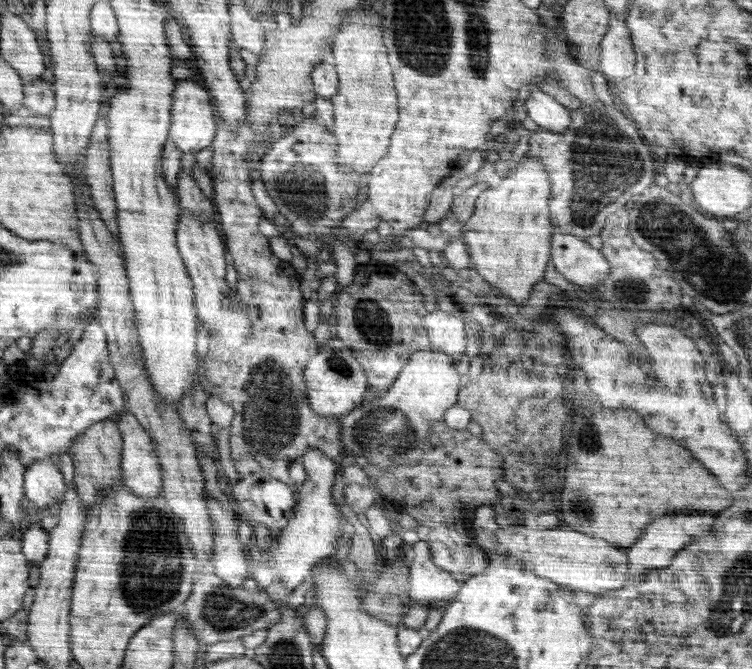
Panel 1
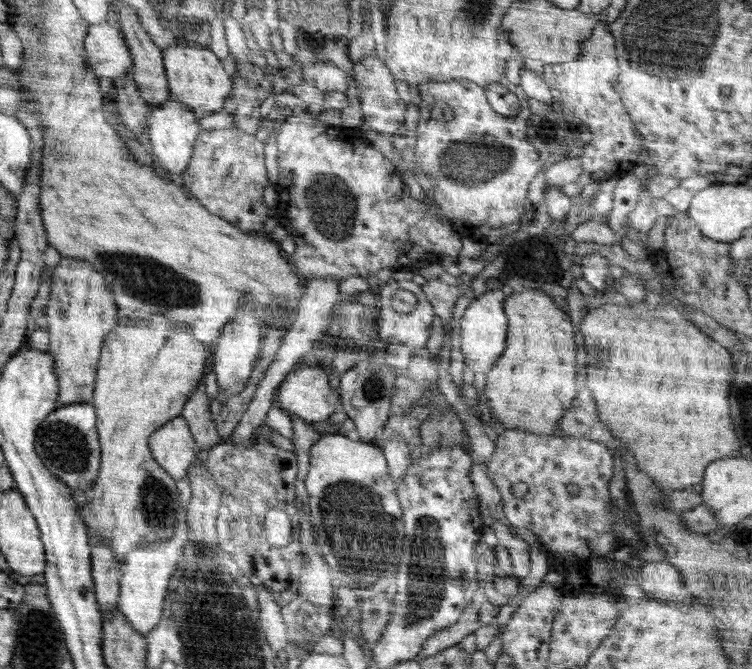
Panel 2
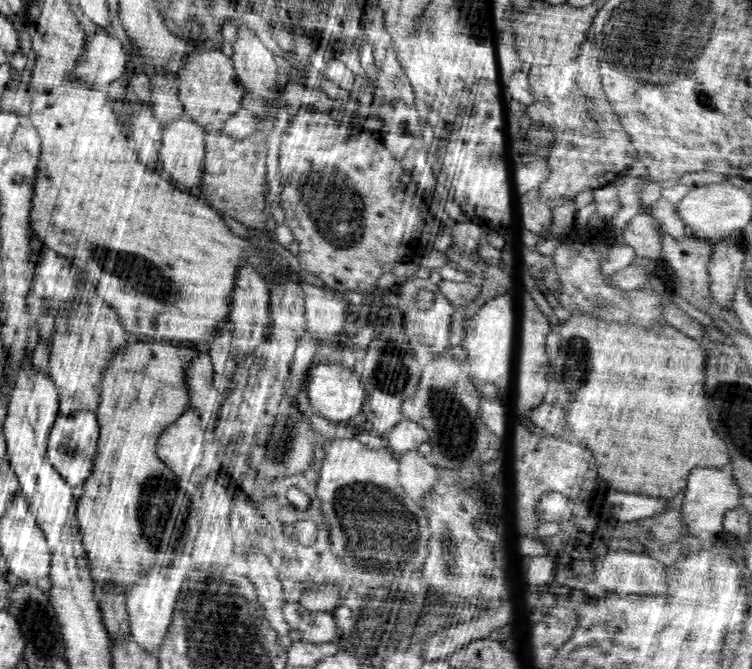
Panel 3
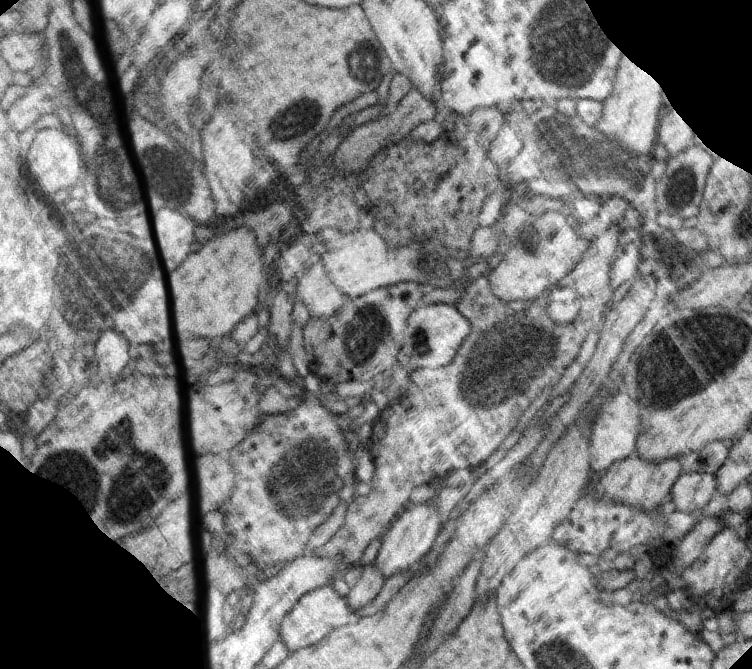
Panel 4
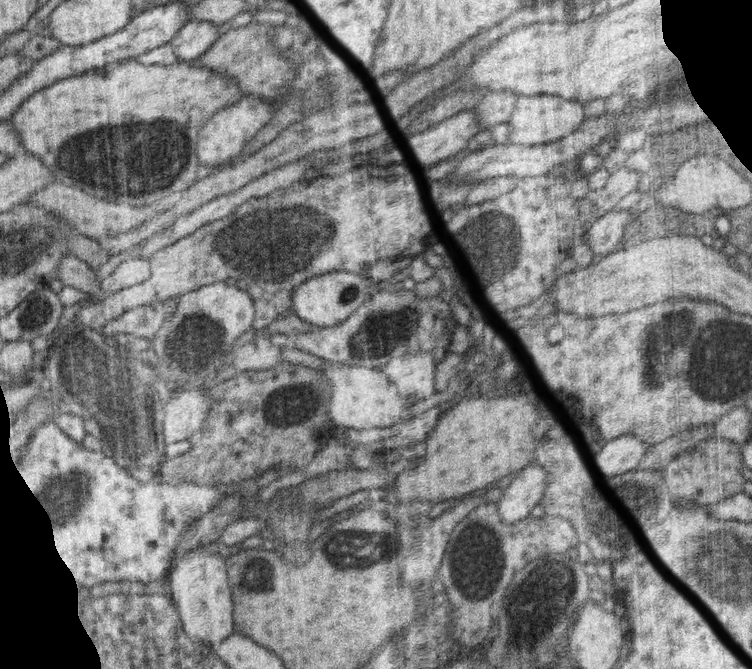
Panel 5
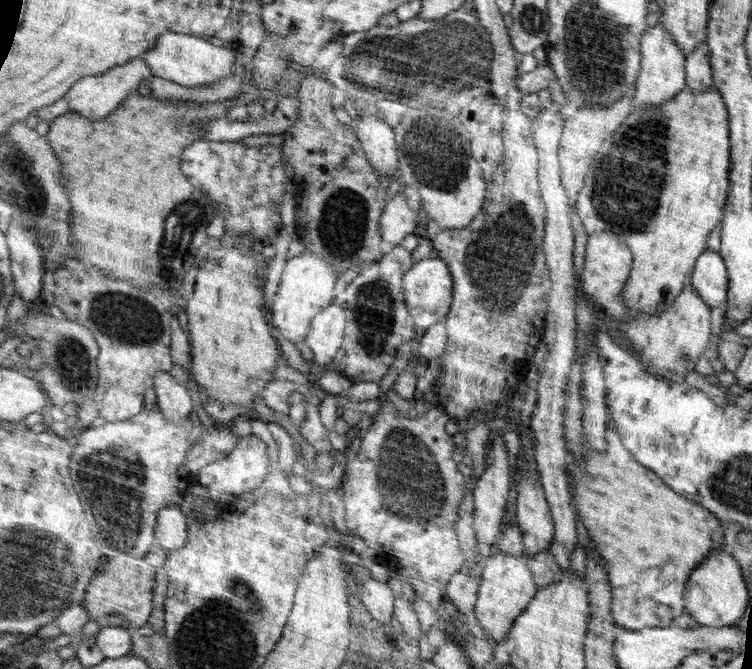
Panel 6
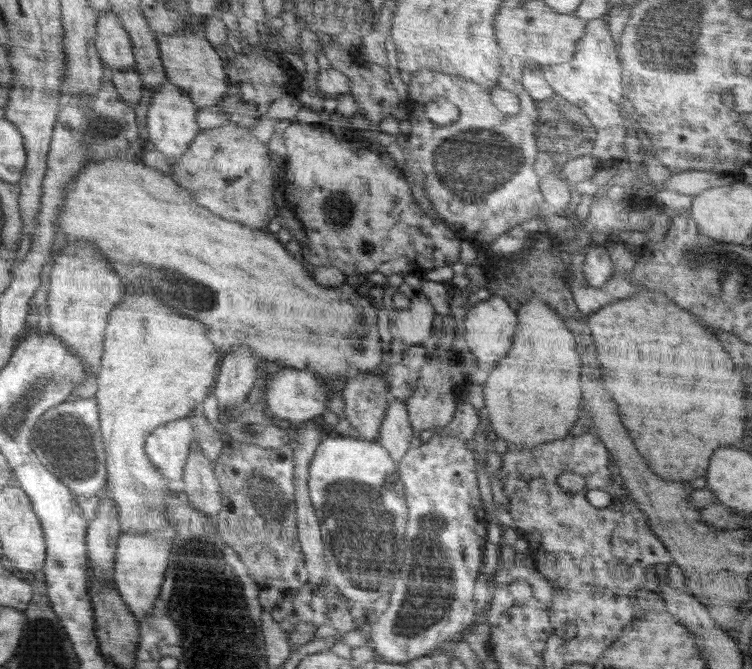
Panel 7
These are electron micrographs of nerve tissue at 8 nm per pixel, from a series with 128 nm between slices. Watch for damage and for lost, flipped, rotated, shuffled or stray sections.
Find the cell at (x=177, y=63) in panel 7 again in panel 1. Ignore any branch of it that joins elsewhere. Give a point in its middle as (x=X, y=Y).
(x=193, y=117)

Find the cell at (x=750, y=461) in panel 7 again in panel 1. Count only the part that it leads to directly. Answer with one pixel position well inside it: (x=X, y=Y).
(x=664, y=538)

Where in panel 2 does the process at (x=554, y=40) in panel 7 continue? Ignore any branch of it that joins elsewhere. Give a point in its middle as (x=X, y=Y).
(x=538, y=29)

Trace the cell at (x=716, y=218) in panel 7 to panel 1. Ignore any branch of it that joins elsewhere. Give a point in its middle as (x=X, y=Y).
(x=724, y=189)

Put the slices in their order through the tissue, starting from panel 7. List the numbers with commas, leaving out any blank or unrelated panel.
7, 2, 3, 6, 5, 4, 1

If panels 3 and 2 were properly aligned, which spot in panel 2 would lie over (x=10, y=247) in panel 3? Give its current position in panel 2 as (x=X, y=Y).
(x=5, y=247)

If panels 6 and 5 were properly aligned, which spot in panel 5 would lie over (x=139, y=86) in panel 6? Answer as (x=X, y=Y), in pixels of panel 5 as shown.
(x=249, y=649)

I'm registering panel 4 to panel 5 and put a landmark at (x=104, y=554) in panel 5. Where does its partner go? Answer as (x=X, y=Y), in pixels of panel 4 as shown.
(x=506, y=8)

